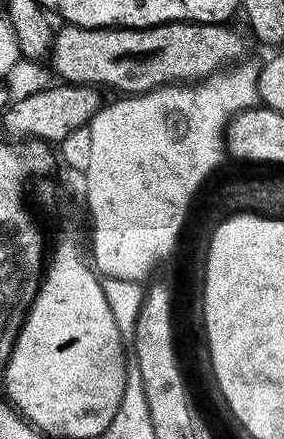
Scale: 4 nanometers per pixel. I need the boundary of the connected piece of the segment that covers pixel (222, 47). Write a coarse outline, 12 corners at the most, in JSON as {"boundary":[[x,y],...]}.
{"boundary":[[64,23],[61,82],[139,95],[243,58],[228,23],[149,29]]}

